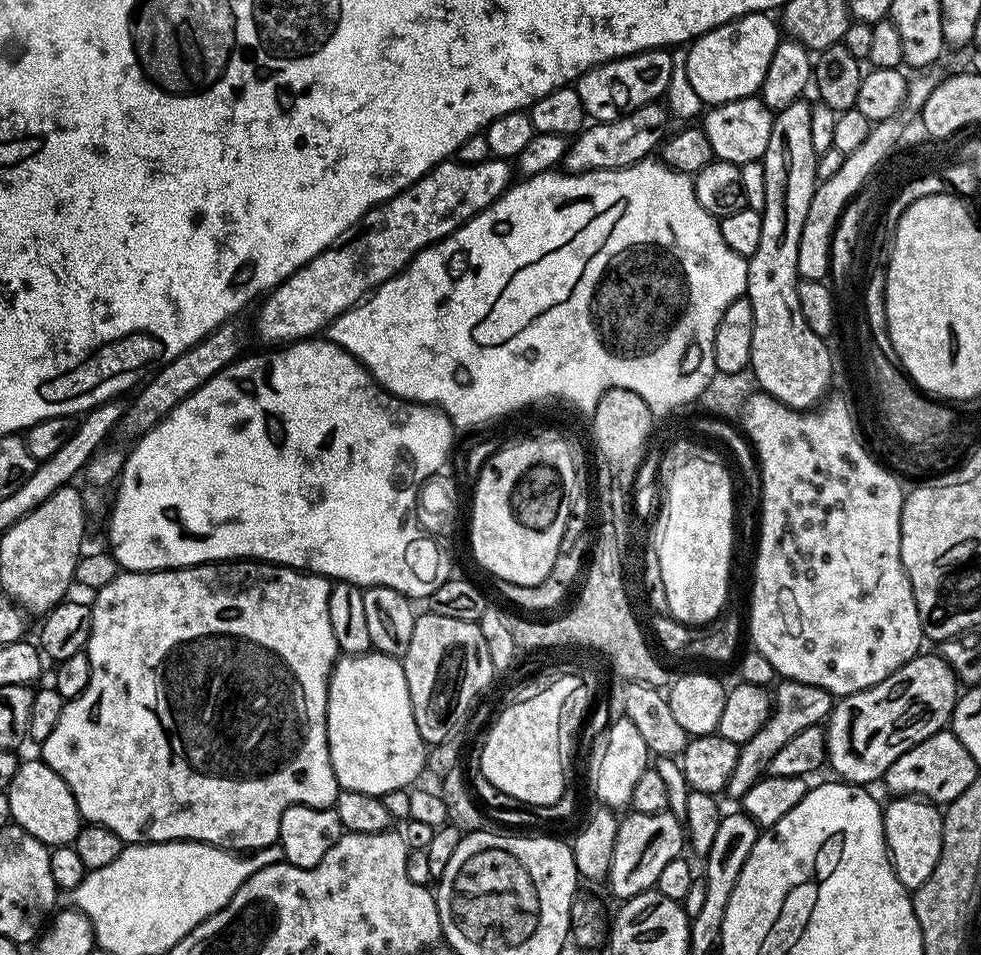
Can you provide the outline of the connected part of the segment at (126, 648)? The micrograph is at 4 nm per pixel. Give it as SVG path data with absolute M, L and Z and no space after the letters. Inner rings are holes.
M241 558L241 559L238 559L238 560L233 560L233 561L231 561L231 562L209 562L209 563L207 563L207 564L196 564L196 565L195 565L195 566L194 566L194 567L193 567L193 568L169 568L169 569L167 569L167 570L165 570L165 571L163 571L163 572L130 572L130 571L127 571L127 570L124 570L124 571L121 571L121 572L120 572L120 573L119 573L119 574L117 574L117 576L116 576L116 577L115 577L115 578L114 578L114 582L106 582L106 586L102 586L102 587L101 587L101 588L99 588L99 589L98 589L98 591L97 591L97 592L96 592L96 593L95 593L95 596L96 596L96 600L95 600L95 599L93 599L93 600L92 600L92 601L91 601L91 606L92 606L92 629L91 629L91 630L90 630L90 638L89 638L89 639L88 639L88 647L87 647L87 649L86 649L86 651L87 651L87 653L88 653L88 661L89 661L89 662L90 662L90 682L89 682L89 683L88 683L88 685L87 685L87 686L86 686L86 690L82 690L82 694L78 694L78 698L74 698L74 699L73 699L73 700L70 700L70 701L67 701L67 703L65 703L65 706L64 706L64 709L63 709L63 710L62 710L62 718L58 718L58 726L54 726L54 730L53 730L53 732L52 732L52 733L51 733L51 734L50 734L50 738L46 738L46 739L45 739L45 740L44 740L44 743L43 743L43 744L41 744L41 745L39 745L39 748L38 748L38 752L39 752L39 755L40 755L40 756L41 756L41 757L42 757L42 759L43 759L43 762L44 762L44 764L45 764L45 765L46 765L46 766L50 766L50 770L54 770L54 774L58 774L58 778L62 778L62 782L66 782L66 786L70 786L70 794L74 794L74 802L75 802L75 803L76 803L76 805L77 805L77 806L78 806L78 810L79 810L79 811L80 811L80 814L81 814L81 817L83 817L83 819L84 819L84 820L85 820L85 821L87 821L87 823L89 823L89 824L101 824L101 825L102 825L102 826L106 826L106 827L107 827L107 828L109 828L109 829L110 829L110 830L114 830L114 834L118 834L118 838L122 838L122 839L123 839L123 840L124 840L124 843L125 843L125 845L128 845L128 846L131 846L131 845L134 845L134 844L167 844L167 843L169 843L169 842L171 842L171 841L173 841L173 840L195 840L195 841L196 841L196 843L197 843L197 844L214 844L214 845L216 845L216 847L218 847L218 848L226 848L226 849L229 849L229 850L255 850L255 849L258 849L258 848L269 848L269 846L271 846L271 844L274 844L274 843L277 843L277 841L279 841L279 839L280 839L280 819L281 819L281 818L282 818L282 814L283 814L283 813L284 813L284 811L286 811L286 809L287 809L287 808L289 808L289 807L290 807L290 806L294 806L294 805L295 805L295 804L305 804L305 805L306 805L306 806L314 806L314 807L315 807L315 808L330 808L330 807L333 807L333 805L335 805L335 802L336 802L336 795L337 795L337 794L339 794L339 792L341 792L341 791L342 791L342 789L341 789L341 786L340 786L340 783L339 783L339 782L337 782L337 780L336 780L336 775L335 775L335 774L334 774L334 770L333 770L333 769L332 769L332 763L331 763L331 762L330 762L330 750L329 750L329 749L328 749L328 731L327 731L327 730L326 730L326 710L327 710L327 709L328 709L328 679L330 679L330 678L331 678L331 677L332 677L332 667L334 667L334 665L335 665L335 664L336 664L336 662L337 662L337 659L338 659L338 653L339 653L339 652L340 652L340 647L339 647L339 646L338 646L338 642L334 642L334 630L333 630L333 629L332 629L332 627L330 627L330 590L331 590L331 589L332 589L332 584L331 584L331 583L330 583L330 580L329 580L329 577L326 577L326 576L317 576L317 575L316 575L316 573L315 573L315 572L305 572L305 571L303 571L303 570L297 570L297 569L295 569L295 568L285 568L285 567L283 567L283 566L277 566L277 565L275 565L275 564L273 564L273 563L271 563L271 562L264 562L264 563L260 563L260 562L257 562L257 561L255 561L255 560L253 560L253 559L251 559L251 558Z

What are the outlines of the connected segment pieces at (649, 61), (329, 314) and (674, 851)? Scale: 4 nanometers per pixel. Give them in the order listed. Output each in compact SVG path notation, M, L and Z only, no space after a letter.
M651 48L648 52L636 52L632 56L619 56L605 64L599 64L582 74L574 87L578 98L582 98L585 113L593 121L618 120L627 112L659 101L660 95L672 84L671 51Z
M449 158L436 164L409 188L368 211L352 228L351 233L343 237L342 242L306 262L259 301L261 304L256 312L256 332L260 335L261 342L264 346L287 346L323 333L343 312L349 312L390 278L397 276L422 249L446 239L467 220L490 207L503 192L508 191L513 180L513 165L499 158L489 158L486 162L477 164L461 164L459 160Z
M632 812L620 820L618 838L614 842L614 858L608 871L612 892L617 901L629 900L643 892L655 889L658 874L670 861L677 859L686 848L685 825L672 812L642 814Z

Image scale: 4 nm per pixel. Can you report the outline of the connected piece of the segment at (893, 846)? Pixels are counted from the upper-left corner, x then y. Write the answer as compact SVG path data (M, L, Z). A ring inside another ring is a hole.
M910 796L889 799L889 804L883 805L884 814L884 841L888 847L888 859L892 862L892 869L896 872L898 882L909 890L915 890L934 874L934 866L938 866L938 858L942 854L942 826L944 818L937 805L923 799Z

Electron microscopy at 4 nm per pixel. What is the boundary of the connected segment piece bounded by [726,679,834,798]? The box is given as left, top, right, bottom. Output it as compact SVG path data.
M781 679L775 688L776 696L774 692L774 703L771 705L764 727L758 730L758 734L754 734L754 738L740 745L738 766L734 766L734 774L730 776L727 795L742 798L748 793L750 786L757 784L767 773L770 758L774 758L774 754L778 754L778 750L782 750L782 746L786 746L786 742L790 742L794 734L798 734L798 730L806 730L806 726L815 724L823 725L832 713L834 698L818 686L806 686L802 682Z

